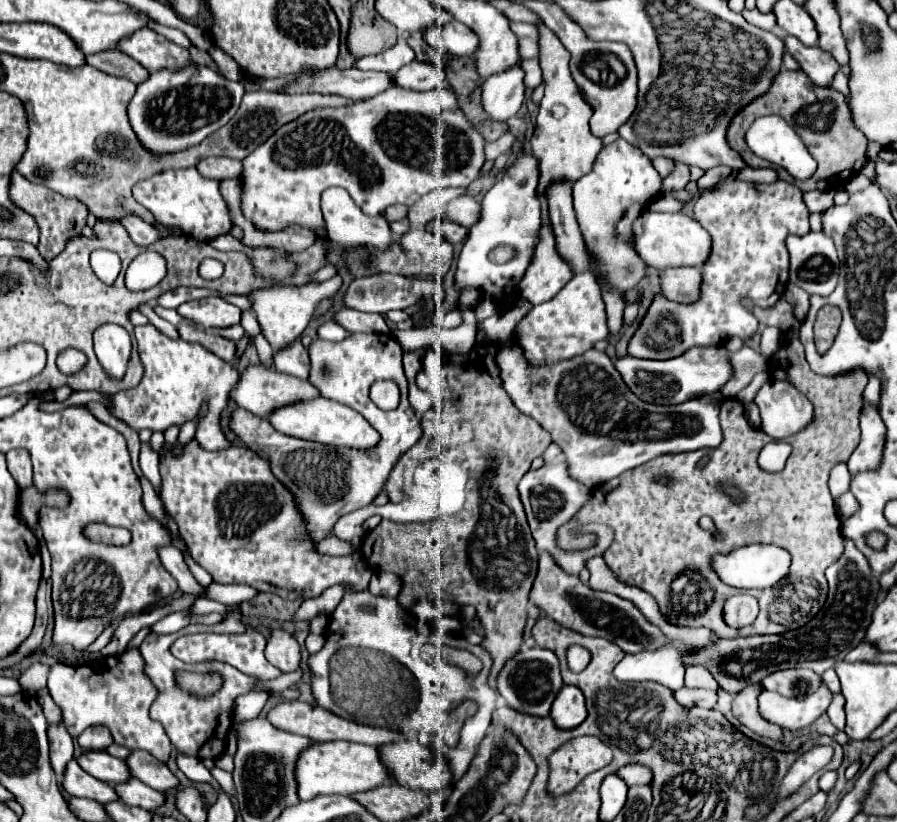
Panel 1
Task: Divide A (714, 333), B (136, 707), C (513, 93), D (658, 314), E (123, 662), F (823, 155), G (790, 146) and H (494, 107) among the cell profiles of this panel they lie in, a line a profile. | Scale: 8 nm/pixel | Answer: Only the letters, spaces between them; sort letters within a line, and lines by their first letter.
A D
B E
C H
F
G

